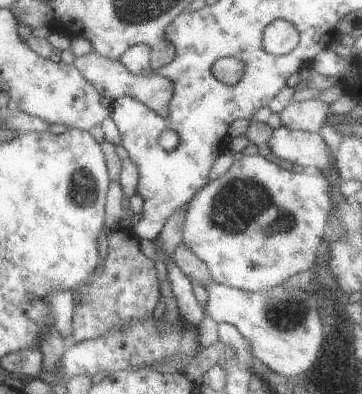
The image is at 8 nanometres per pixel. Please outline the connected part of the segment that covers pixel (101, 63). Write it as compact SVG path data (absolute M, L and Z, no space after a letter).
M92 52L75 57L73 65L83 77L85 77L85 80L89 81L89 83L95 87L95 90L102 97L111 100L119 99L119 97L123 96L129 97L129 99L133 99L137 103L149 107L161 116L167 115L169 103L171 103L171 99L173 99L173 81L169 81L169 79L153 71L149 73L131 73L131 71L127 71L127 69L119 63L119 59L107 59L107 57L103 57L103 55Z

